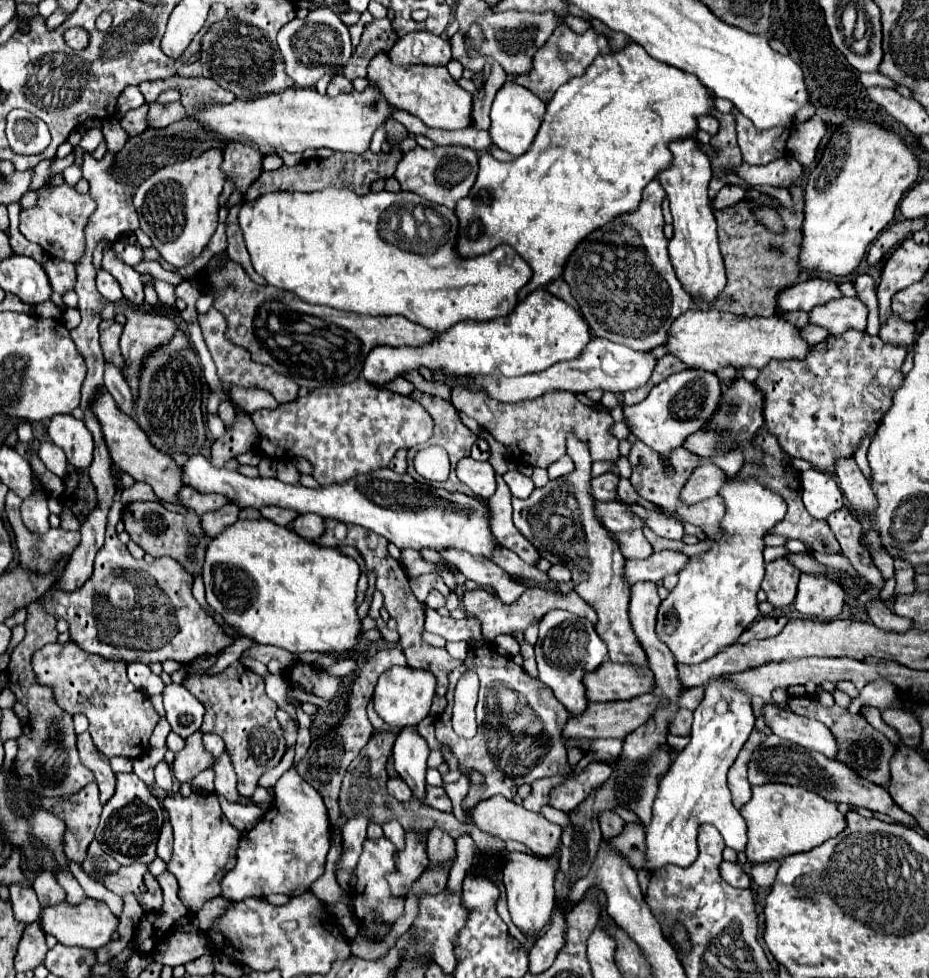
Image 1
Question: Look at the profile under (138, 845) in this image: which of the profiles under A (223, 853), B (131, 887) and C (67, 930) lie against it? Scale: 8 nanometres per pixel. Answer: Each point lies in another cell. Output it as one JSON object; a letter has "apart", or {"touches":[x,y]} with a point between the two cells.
{"A":{"touches":[164,811]},"B":{"touches":[136,862]},"C":"apart"}

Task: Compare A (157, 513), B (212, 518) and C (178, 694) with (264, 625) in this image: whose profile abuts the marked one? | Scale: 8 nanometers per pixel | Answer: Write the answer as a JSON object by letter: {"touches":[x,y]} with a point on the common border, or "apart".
{"A":{"touches":[203,557]},"B":{"touches":[224,529]},"C":"apart"}

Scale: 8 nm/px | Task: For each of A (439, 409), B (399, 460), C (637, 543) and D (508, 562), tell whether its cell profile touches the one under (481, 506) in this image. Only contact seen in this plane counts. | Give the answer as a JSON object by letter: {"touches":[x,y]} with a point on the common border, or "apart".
{"A":{"touches":[438,487]},"B":{"touches":[396,472]},"C":"apart","D":{"touches":[494,552]}}

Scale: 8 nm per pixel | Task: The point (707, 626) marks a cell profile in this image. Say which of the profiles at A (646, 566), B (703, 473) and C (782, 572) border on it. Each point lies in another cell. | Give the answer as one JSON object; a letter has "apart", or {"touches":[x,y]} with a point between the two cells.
{"A":{"touches":[684,565]},"B":{"touches":[722,485]},"C":{"touches":[763,576]}}

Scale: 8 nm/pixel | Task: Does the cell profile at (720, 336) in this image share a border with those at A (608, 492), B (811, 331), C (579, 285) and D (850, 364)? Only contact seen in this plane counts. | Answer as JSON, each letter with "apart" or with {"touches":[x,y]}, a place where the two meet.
{"A":"apart","B":{"touches":[803,338]},"C":{"touches":[674,320]},"D":{"touches":[786,359]}}

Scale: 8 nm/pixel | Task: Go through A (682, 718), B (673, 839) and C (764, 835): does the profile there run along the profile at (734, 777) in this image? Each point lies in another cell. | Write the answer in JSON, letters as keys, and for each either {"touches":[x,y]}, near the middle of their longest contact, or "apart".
{"A":"apart","B":{"touches":[728,771]},"C":{"touches":[748,799]}}

